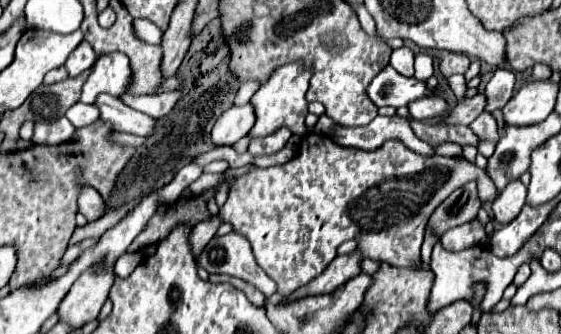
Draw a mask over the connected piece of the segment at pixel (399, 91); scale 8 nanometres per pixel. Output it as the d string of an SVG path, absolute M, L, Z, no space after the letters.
M394 67L382 69L374 81L368 87L368 97L378 105L392 105L392 107L402 107L408 105L420 97L438 97L442 95L440 87L428 87L426 81L418 81L416 77L406 77L398 73Z

